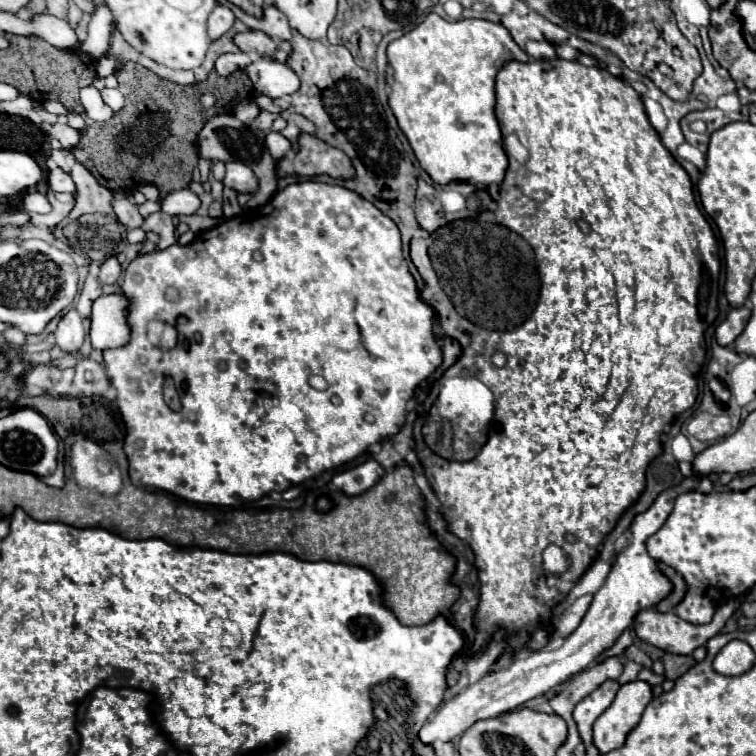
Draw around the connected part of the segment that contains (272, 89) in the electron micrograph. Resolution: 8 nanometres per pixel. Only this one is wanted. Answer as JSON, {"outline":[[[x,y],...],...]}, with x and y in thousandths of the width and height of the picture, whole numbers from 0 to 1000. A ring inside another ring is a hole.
{"outline":[[[343,75],[332,86],[327,86],[324,94],[337,120],[353,126],[356,131],[369,131],[396,118],[396,102],[390,102],[390,97],[385,97],[377,83],[364,81],[358,75]]]}

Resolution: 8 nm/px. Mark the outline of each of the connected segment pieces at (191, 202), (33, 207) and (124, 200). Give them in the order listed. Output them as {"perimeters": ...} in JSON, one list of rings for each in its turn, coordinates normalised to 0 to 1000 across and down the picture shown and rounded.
{"perimeters":[[[[237,250],[237,253],[224,255],[213,266],[213,274],[224,284],[255,284],[266,274],[266,266],[263,266],[263,261],[255,253]]],[[[38,253],[30,263],[30,271],[33,271],[36,279],[46,279],[46,282],[65,282],[67,279],[62,261],[52,253]]],[[[155,250],[149,253],[149,279],[155,284],[155,290],[168,300],[168,303],[176,303],[176,300],[187,300],[189,295],[189,287],[184,284],[181,279],[181,271],[168,261],[165,253]]]]}

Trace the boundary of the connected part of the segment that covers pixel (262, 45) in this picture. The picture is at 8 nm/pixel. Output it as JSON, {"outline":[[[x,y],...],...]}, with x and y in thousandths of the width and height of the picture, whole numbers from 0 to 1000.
{"outline":[[[324,41],[324,44],[313,46],[311,60],[324,70],[337,67],[343,73],[361,73],[369,62],[369,57],[364,57],[358,49],[353,49],[345,41]]]}

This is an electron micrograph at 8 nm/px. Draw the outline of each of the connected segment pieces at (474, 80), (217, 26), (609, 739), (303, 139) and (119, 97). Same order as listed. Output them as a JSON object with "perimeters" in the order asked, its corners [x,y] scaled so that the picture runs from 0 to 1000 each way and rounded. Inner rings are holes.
{"perimeters":[[[[567,17],[549,38],[515,57],[512,75],[522,94],[515,142],[528,171],[541,184],[554,218],[567,229],[567,234],[581,245],[607,239],[607,234],[623,237],[618,242],[626,245],[663,242],[671,225],[671,202],[665,197],[665,179],[652,147],[655,99],[660,97],[663,86],[677,79],[700,81],[697,70],[679,54],[676,44],[665,33],[642,25],[589,28],[586,22]]],[[[287,7],[276,20],[276,52],[287,54],[290,49],[295,49],[308,36],[308,28],[311,28],[308,17],[300,9]]],[[[835,901],[819,909],[808,935],[784,956],[784,985],[792,996],[800,999],[827,985],[829,972],[845,956],[861,925],[861,909],[851,901]]],[[[398,179],[396,181],[396,202],[388,210],[374,210],[366,218],[366,234],[377,231],[435,231],[440,237],[459,237],[464,234],[464,213],[462,208],[422,187],[417,179]]],[[[136,118],[134,120],[134,128],[136,134],[149,144],[149,147],[160,147],[163,139],[165,139],[165,128],[157,118]]]]}

